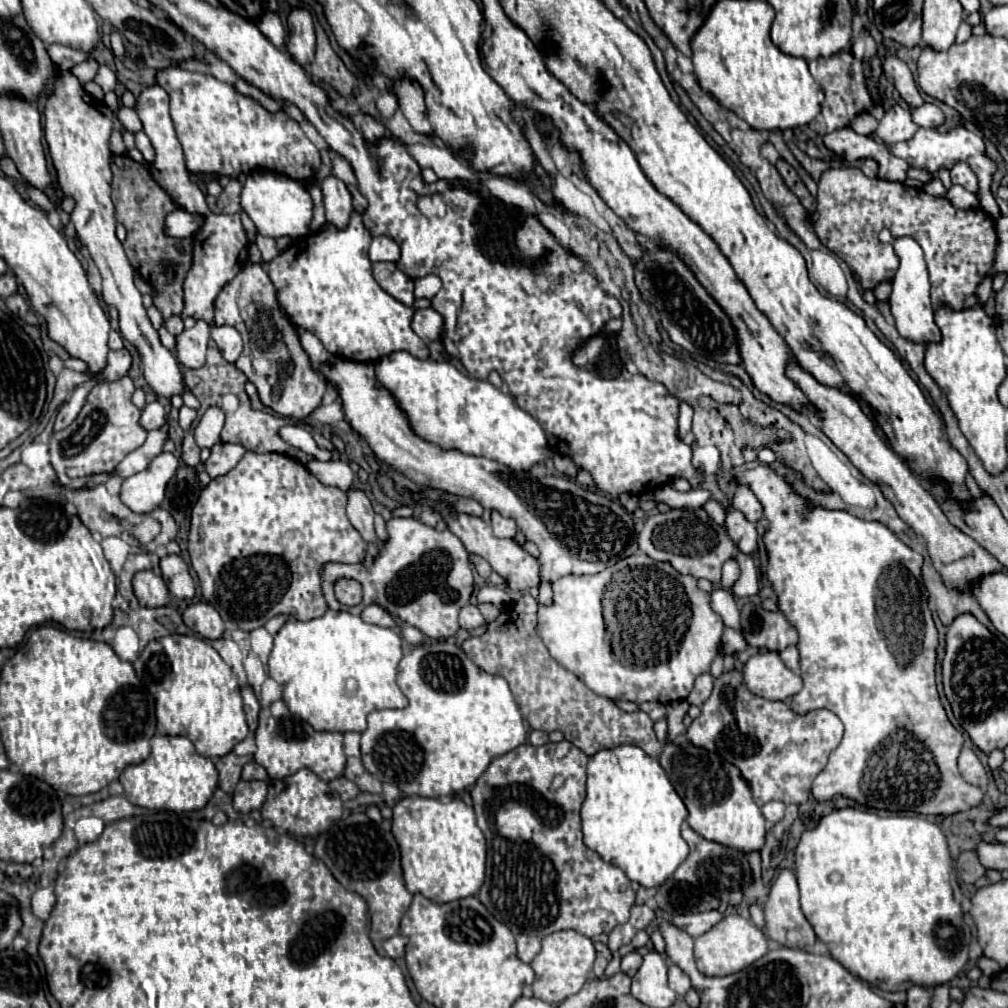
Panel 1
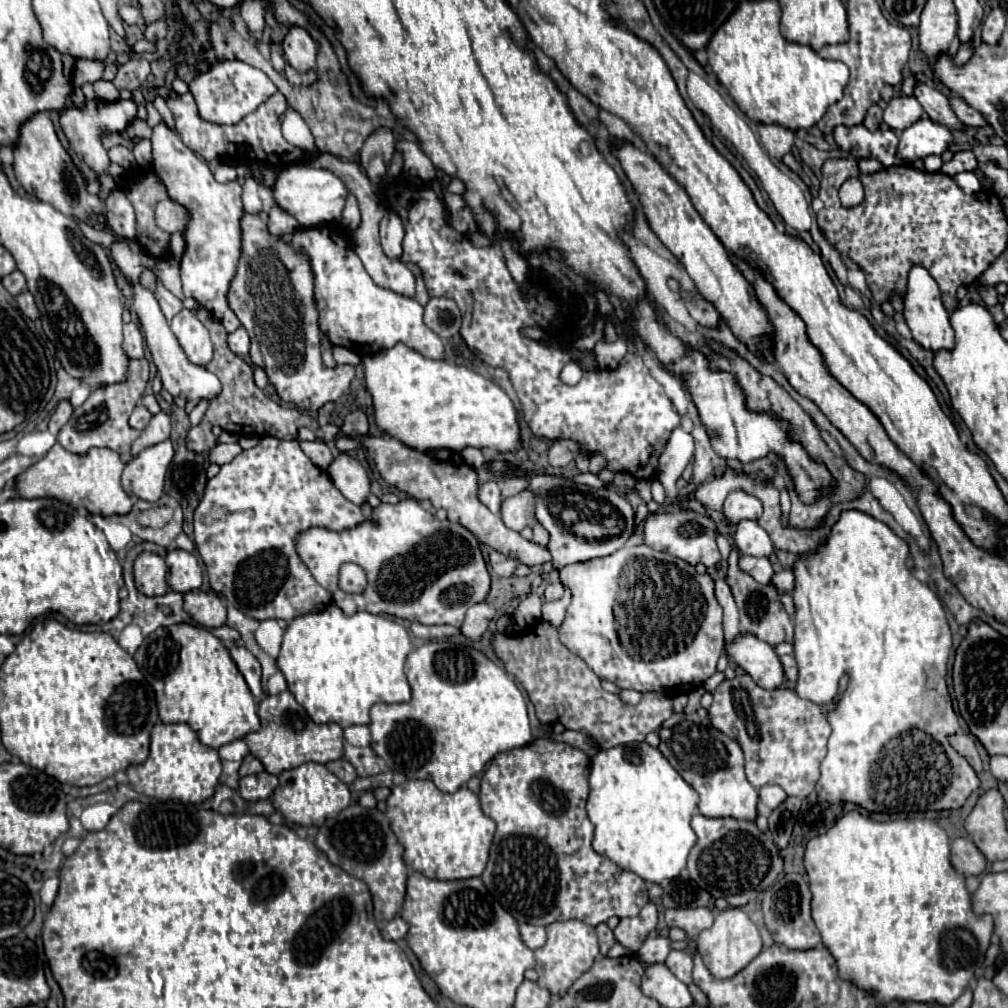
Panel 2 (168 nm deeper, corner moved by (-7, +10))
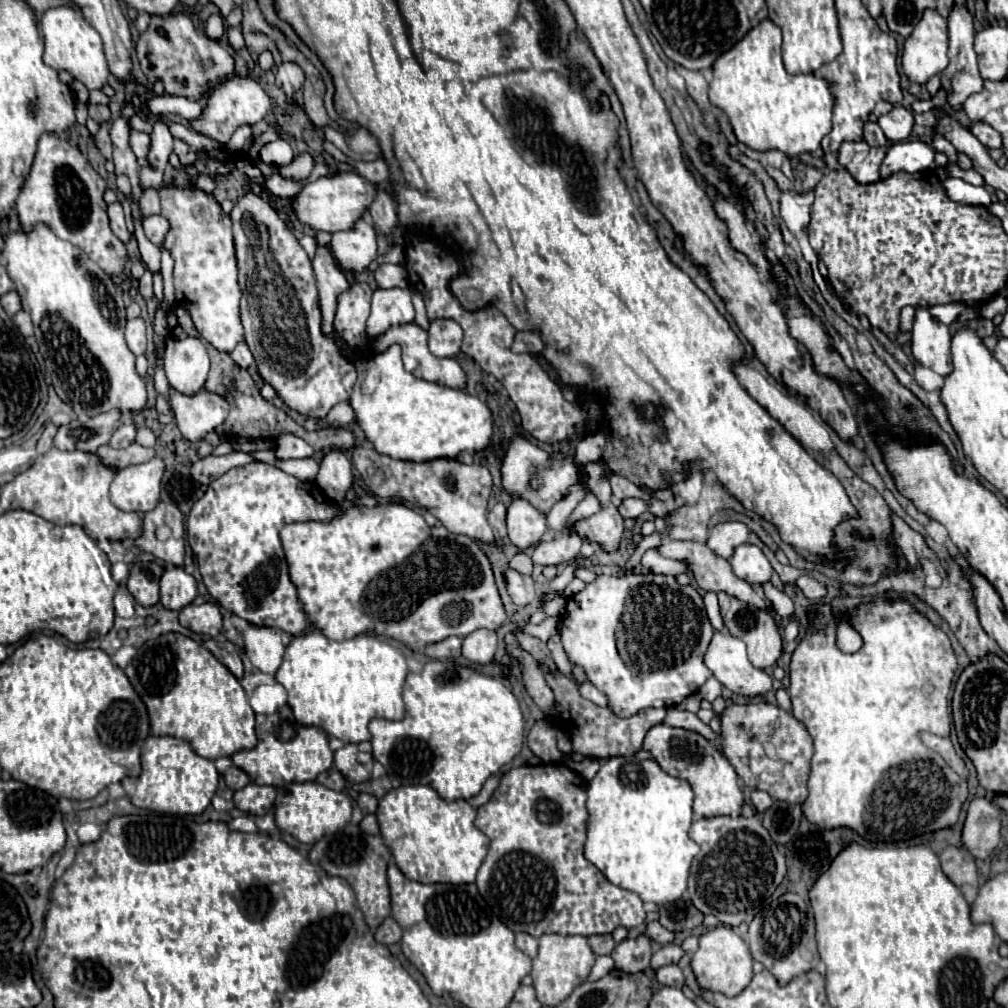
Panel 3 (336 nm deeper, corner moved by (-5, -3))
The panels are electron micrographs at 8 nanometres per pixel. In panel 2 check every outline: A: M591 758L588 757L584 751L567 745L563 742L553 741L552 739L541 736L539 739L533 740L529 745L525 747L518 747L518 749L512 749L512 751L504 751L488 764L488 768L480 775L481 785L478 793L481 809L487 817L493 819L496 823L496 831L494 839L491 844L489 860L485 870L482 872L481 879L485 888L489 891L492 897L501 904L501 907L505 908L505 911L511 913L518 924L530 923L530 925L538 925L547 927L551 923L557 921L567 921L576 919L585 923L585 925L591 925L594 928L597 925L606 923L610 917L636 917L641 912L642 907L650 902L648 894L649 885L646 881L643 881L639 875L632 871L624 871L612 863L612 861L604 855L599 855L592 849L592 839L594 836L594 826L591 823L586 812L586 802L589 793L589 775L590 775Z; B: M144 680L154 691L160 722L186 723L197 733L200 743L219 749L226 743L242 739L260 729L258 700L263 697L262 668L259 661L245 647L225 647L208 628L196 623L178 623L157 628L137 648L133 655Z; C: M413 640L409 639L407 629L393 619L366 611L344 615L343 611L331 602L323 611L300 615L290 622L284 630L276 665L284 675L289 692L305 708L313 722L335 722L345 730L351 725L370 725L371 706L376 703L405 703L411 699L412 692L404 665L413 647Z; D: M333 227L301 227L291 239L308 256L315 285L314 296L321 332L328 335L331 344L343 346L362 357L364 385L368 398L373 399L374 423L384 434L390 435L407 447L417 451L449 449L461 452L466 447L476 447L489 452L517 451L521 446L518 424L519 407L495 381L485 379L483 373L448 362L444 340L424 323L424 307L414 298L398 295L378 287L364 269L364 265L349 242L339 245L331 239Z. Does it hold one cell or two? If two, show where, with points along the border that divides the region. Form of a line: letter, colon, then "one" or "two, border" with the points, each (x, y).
A: one
B: two, border (228, 649), (230, 658), (236, 664), (248, 689), (257, 700)
C: one
D: two, border (362, 357), (368, 353), (388, 348), (397, 342), (402, 342), (428, 358), (444, 359)

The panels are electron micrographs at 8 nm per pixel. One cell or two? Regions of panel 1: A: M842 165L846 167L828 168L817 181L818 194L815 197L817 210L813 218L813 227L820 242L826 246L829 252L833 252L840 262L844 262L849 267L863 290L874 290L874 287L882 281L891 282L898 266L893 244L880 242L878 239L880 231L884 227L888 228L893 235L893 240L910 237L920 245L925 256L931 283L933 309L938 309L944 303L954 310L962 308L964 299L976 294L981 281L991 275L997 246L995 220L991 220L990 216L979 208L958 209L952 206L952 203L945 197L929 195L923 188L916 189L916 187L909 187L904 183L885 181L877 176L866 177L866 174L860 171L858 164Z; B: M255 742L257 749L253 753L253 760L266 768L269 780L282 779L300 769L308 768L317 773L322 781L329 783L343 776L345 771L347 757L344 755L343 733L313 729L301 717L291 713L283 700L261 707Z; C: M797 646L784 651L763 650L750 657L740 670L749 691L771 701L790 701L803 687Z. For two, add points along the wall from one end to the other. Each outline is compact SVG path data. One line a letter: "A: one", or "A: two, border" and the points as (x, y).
A: one
B: one
C: two, border (780, 652), (779, 657), (781, 660), (789, 668), (799, 673)

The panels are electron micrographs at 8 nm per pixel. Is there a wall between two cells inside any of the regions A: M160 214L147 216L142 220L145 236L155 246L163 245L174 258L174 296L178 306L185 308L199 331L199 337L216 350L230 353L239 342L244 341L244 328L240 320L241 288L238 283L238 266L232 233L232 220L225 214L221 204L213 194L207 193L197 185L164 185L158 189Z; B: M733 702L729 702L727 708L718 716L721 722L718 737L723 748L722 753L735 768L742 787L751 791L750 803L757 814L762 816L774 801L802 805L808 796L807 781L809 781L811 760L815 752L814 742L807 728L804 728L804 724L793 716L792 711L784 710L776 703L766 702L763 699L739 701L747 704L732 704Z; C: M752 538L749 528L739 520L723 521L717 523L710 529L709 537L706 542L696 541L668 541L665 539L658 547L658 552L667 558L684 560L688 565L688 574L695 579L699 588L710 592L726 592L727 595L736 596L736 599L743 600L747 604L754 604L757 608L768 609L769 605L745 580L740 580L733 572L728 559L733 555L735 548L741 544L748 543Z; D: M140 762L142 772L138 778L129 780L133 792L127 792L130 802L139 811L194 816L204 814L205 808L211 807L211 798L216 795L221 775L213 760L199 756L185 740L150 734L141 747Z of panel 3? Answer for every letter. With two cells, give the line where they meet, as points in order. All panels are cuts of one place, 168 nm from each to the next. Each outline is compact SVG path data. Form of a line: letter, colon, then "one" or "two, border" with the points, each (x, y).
A: two, border (160, 212), (169, 224), (163, 244)
B: two, border (751, 792), (754, 789), (764, 790), (774, 800)
C: two, border (706, 542), (706, 545), (712, 551), (727, 559)
D: one

